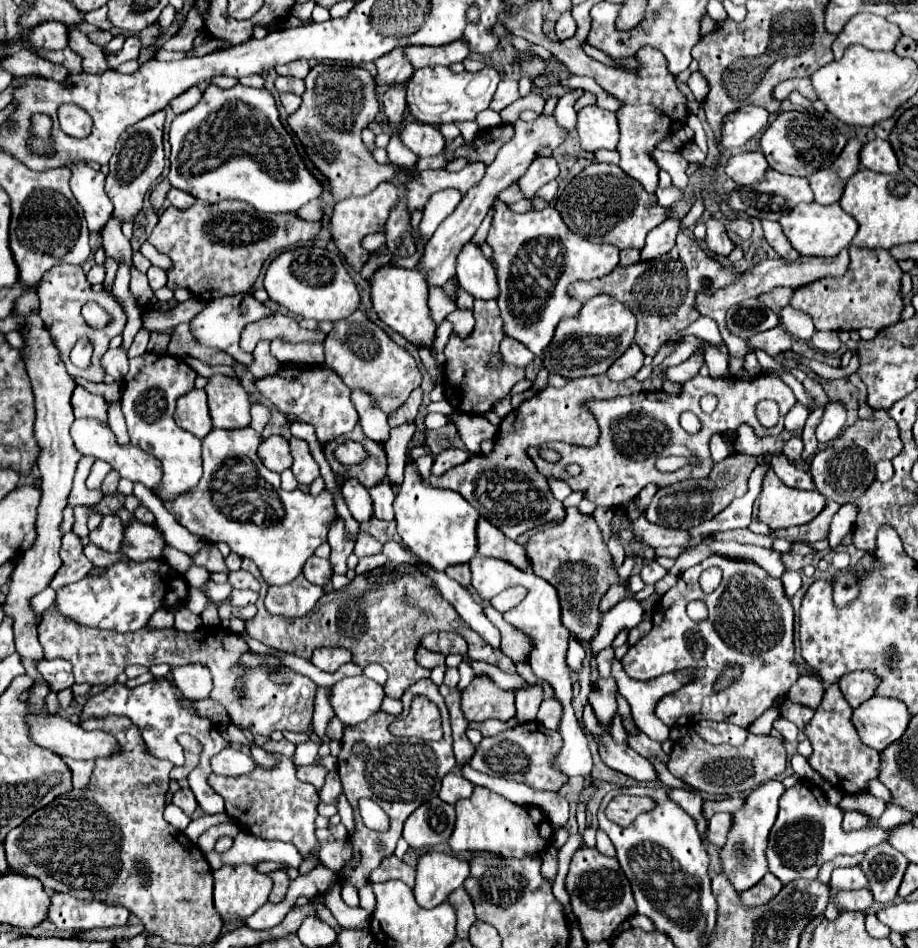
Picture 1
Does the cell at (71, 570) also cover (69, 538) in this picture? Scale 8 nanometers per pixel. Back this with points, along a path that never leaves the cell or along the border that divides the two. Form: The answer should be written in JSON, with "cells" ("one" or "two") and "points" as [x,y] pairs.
{"cells":"one","points":[[74,554]]}

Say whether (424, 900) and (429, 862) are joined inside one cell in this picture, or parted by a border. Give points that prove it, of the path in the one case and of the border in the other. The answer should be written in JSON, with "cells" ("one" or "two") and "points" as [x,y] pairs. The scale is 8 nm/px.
{"cells":"one","points":[[423,881]]}

